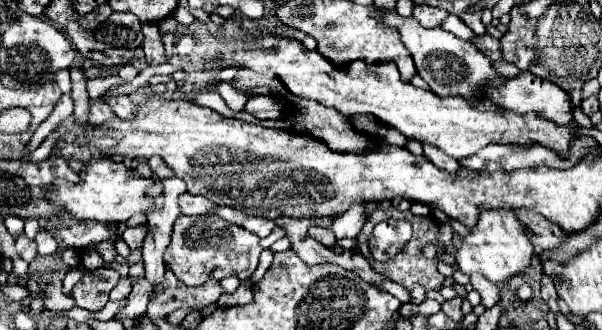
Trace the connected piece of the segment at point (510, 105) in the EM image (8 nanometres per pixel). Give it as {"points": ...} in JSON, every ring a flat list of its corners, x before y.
{"points":[[521,72,519,76,507,80,507,86,503,86,503,90,495,90,495,102,499,102,503,108,507,108,515,114,533,112,559,126,569,126,573,122,573,108,571,108,569,94,563,88,559,88,557,84,543,80,531,72]]}

